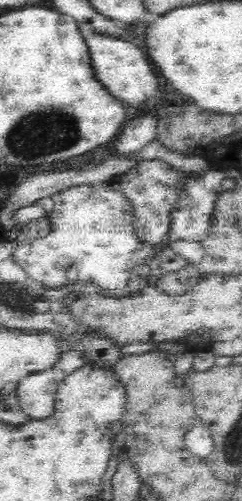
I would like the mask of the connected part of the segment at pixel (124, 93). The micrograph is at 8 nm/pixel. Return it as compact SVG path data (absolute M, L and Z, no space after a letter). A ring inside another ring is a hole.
M89 34L87 44L91 50L91 62L97 70L97 78L126 106L147 102L147 98L157 90L157 71L149 64L151 60L148 55L137 44L117 40L109 34Z

